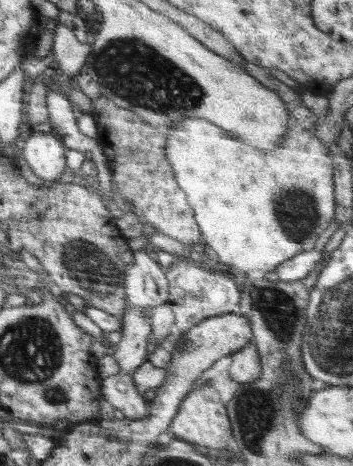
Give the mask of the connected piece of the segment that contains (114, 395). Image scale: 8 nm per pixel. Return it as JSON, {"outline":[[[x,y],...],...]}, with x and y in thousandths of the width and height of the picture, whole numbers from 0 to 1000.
{"outline":[[[334,798],[289,818],[289,845],[343,891],[365,901],[391,901],[419,888],[416,865],[382,828],[377,798]]]}

